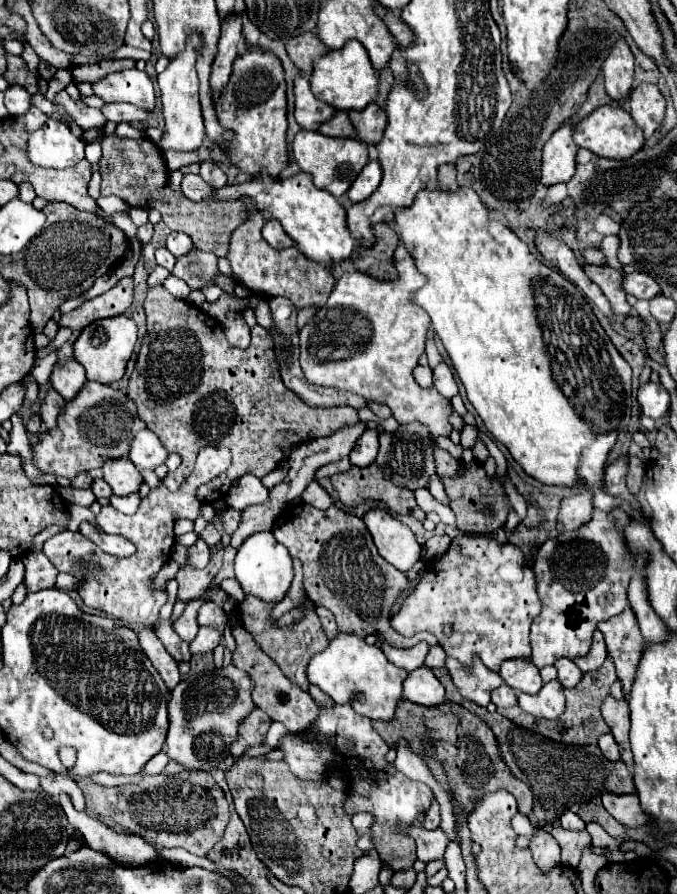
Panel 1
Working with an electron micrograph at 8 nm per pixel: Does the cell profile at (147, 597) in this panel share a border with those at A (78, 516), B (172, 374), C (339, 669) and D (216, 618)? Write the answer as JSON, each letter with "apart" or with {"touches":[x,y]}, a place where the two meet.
{"A":{"touches":[71,530]},"B":{"touches":[214,446]},"C":"apart","D":"apart"}

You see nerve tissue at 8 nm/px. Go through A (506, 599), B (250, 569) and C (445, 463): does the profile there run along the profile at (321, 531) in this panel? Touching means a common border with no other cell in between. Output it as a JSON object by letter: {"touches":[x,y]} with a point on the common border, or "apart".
{"A":{"touches":[398,632]},"B":{"touches":[281,544]},"C":"apart"}

